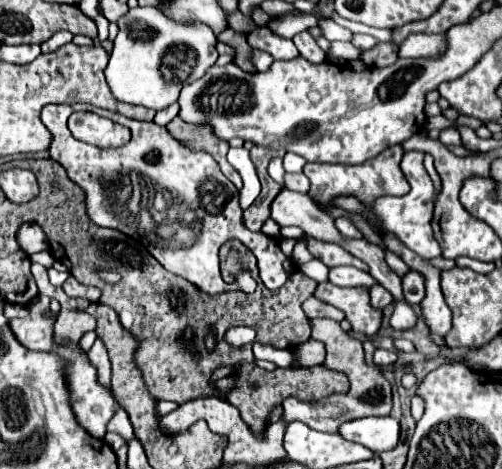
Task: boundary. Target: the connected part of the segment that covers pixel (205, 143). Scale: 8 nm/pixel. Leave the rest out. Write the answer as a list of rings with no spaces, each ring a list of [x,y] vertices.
[[[175,117],[169,125],[167,125],[167,131],[177,137],[177,141],[185,143],[185,147],[193,149],[193,151],[205,151],[209,153],[221,167],[223,175],[237,187],[241,189],[241,177],[237,175],[237,169],[233,169],[227,161],[227,141],[221,141],[217,139],[207,127],[195,127],[195,125],[189,125],[189,123],[183,123],[181,117]]]

